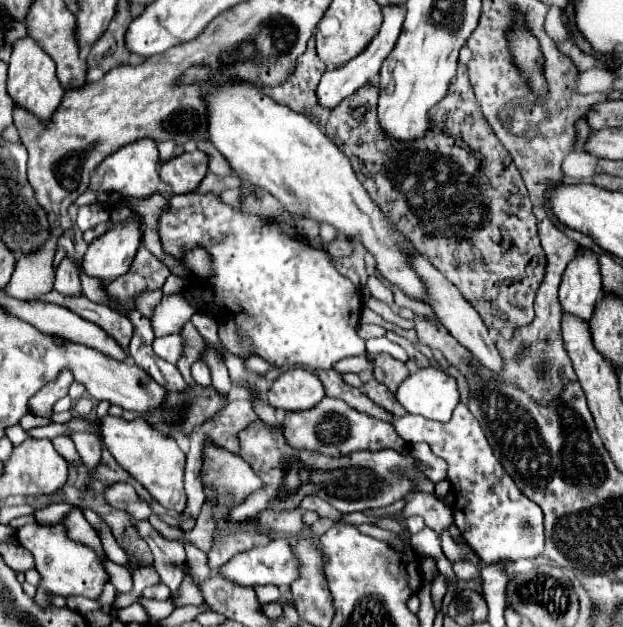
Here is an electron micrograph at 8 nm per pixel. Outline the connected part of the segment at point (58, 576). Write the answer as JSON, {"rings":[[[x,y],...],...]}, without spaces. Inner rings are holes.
{"rings":[[[26,524],[22,526],[22,530],[16,532],[16,540],[34,556],[34,568],[38,568],[42,580],[38,584],[38,594],[34,596],[34,600],[38,602],[40,608],[48,608],[50,600],[48,594],[54,596],[84,596],[90,600],[96,600],[102,594],[104,584],[110,580],[102,558],[98,558],[98,554],[68,538],[64,524],[54,524],[54,526],[44,526],[44,524]]]}

